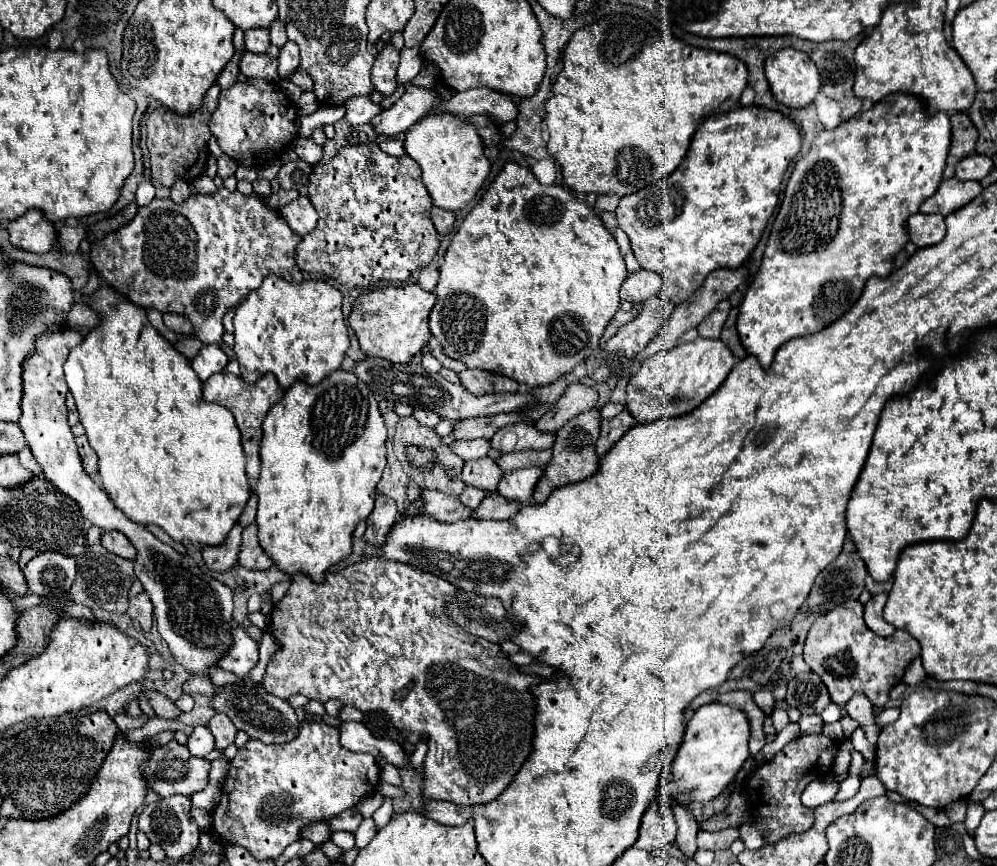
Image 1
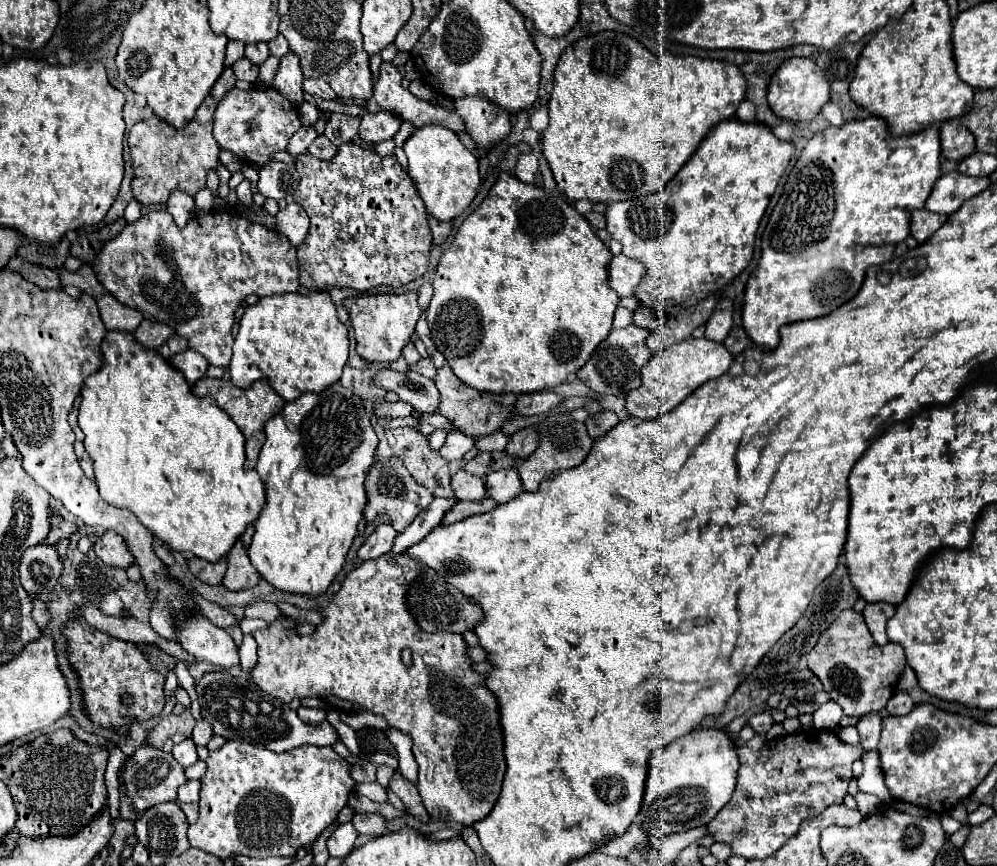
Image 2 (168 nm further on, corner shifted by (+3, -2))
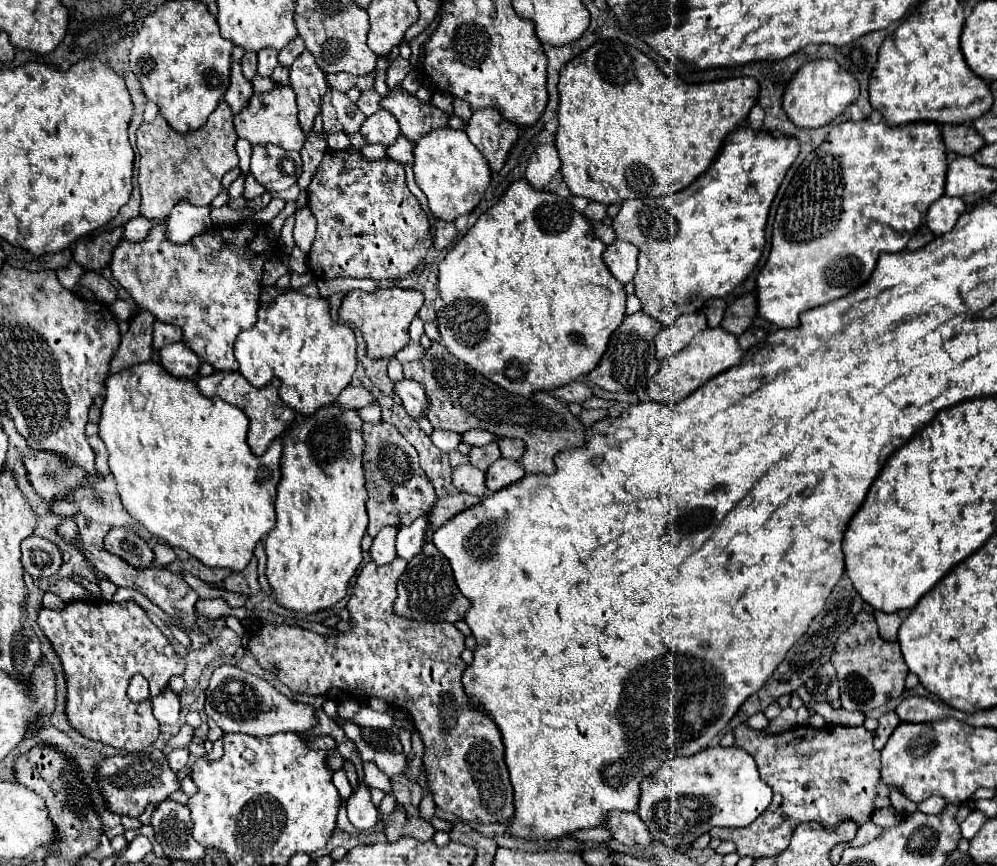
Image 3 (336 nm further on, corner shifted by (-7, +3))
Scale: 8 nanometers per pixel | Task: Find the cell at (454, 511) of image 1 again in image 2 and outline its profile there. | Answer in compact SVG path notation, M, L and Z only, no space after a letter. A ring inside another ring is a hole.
M391 459L389 463L375 463L369 469L369 477L365 481L365 487L367 487L365 519L371 523L379 513L387 513L391 517L391 525L399 533L405 531L405 527L409 527L409 523L413 523L413 519L425 507L429 507L429 503L433 501L431 491L427 491L425 487L415 483L415 479L409 475L409 471L405 469L403 461L399 461L399 459Z

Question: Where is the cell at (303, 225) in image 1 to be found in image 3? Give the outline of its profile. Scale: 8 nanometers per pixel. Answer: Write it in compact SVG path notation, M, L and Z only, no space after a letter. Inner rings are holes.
M303 208L295 214L295 230L293 230L293 236L295 236L295 246L301 248L305 254L309 254L309 248L311 248L311 242L315 238L315 230L317 230L317 222L315 222L315 216L311 214L309 208Z

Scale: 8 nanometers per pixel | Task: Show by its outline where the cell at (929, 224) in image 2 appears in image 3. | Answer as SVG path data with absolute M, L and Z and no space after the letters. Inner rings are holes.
M941 196L937 202L931 204L927 212L927 226L935 236L947 234L957 218L967 210L967 204L961 198L951 198L951 196Z

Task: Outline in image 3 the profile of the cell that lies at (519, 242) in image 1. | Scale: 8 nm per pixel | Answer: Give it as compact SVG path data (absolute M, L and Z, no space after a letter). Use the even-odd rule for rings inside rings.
M527 180L513 182L509 186L509 190L503 194L503 198L493 208L489 208L475 222L475 226L453 246L453 250L445 256L445 260L439 262L437 290L439 290L439 296L443 300L443 306L437 312L437 322L439 322L441 342L449 348L449 352L455 358L463 360L465 364L469 364L471 368L475 368L483 376L491 378L501 388L505 388L513 394L519 394L519 396L531 396L533 392L539 392L539 390L551 392L551 390L557 390L559 386L573 382L575 378L579 378L583 374L589 374L599 364L611 334L617 330L617 326L625 318L627 294L625 294L623 284L607 270L607 266L603 262L603 250L605 250L605 244L591 232L589 220L583 214L579 214L571 206L569 200L565 200L557 194L545 192L545 190L533 190Z

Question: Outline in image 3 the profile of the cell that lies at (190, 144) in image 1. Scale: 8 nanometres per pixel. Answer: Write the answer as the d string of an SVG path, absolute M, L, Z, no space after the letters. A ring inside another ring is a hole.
M223 100L209 116L207 124L189 134L177 134L163 116L157 116L153 122L143 122L137 130L141 216L165 220L173 206L183 200L193 206L211 206L213 198L221 192L223 174L239 166L235 142L233 112Z

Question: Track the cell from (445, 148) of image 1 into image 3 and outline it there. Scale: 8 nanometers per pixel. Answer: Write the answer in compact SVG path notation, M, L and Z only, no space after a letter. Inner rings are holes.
M431 130L415 144L413 154L415 182L427 196L433 216L439 220L455 222L459 216L469 214L479 204L479 200L491 184L491 170L487 166L487 160L477 150L477 146L471 144L465 130Z

